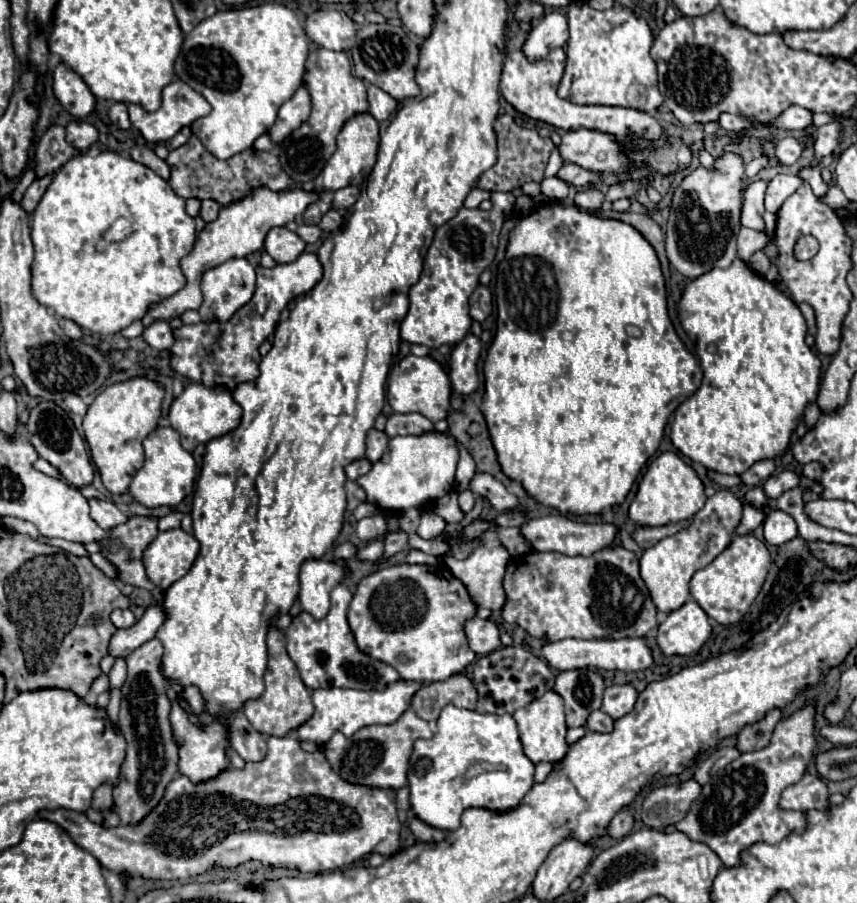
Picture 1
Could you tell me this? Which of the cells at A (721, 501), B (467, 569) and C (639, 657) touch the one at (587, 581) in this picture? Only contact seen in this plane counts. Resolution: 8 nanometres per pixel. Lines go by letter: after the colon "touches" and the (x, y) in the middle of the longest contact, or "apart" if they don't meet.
A: touches (647, 587)
B: touches (502, 583)
C: touches (595, 638)

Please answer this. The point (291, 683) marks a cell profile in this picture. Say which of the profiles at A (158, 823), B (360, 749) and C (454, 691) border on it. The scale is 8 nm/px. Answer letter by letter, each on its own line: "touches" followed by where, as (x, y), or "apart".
A: touches (278, 736)
B: apart
C: apart

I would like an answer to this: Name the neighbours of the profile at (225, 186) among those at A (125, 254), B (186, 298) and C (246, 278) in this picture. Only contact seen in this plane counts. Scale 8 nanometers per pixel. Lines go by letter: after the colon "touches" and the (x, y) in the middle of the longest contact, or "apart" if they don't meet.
A: touches (175, 192)
B: touches (253, 191)
C: apart

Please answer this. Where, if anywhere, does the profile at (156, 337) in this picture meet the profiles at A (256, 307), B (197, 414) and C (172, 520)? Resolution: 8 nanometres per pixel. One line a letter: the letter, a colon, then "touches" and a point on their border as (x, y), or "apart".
A: touches (174, 337)
B: apart
C: apart

